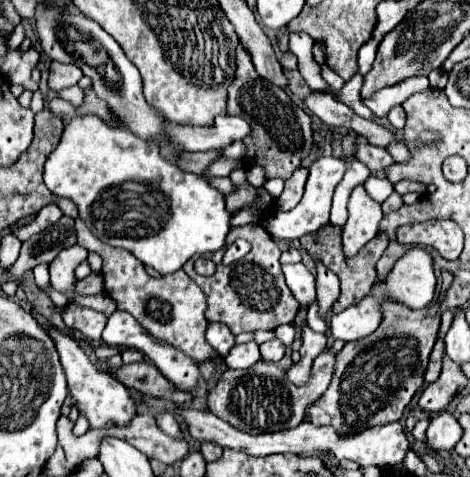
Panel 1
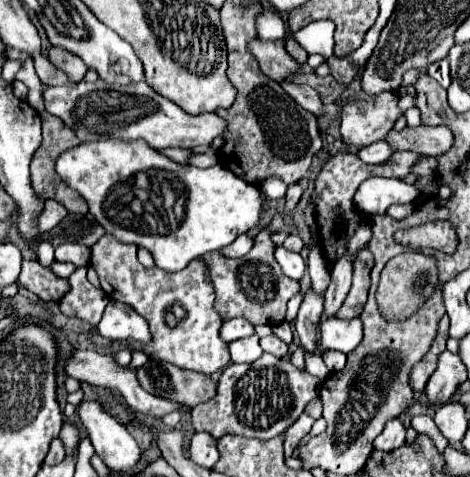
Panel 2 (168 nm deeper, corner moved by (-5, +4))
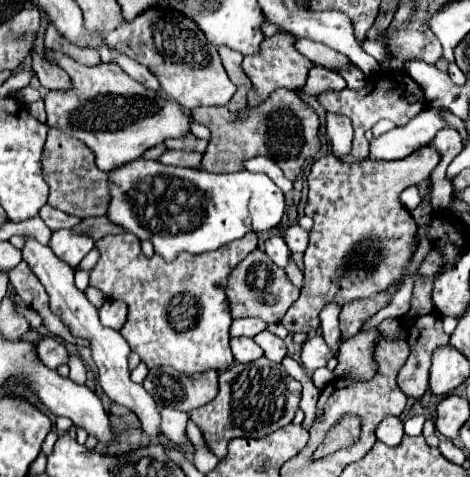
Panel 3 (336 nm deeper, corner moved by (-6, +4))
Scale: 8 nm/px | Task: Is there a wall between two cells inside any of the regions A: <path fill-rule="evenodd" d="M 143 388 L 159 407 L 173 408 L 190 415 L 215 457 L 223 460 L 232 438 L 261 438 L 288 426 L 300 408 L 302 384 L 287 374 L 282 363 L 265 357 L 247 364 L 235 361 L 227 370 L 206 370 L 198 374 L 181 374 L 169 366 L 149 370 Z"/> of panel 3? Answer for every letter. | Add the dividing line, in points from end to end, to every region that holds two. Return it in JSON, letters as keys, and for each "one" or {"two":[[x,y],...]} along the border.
{"A":{"two":[[220,371],[217,376],[217,392],[214,396],[207,403],[195,407],[188,413]]}}

